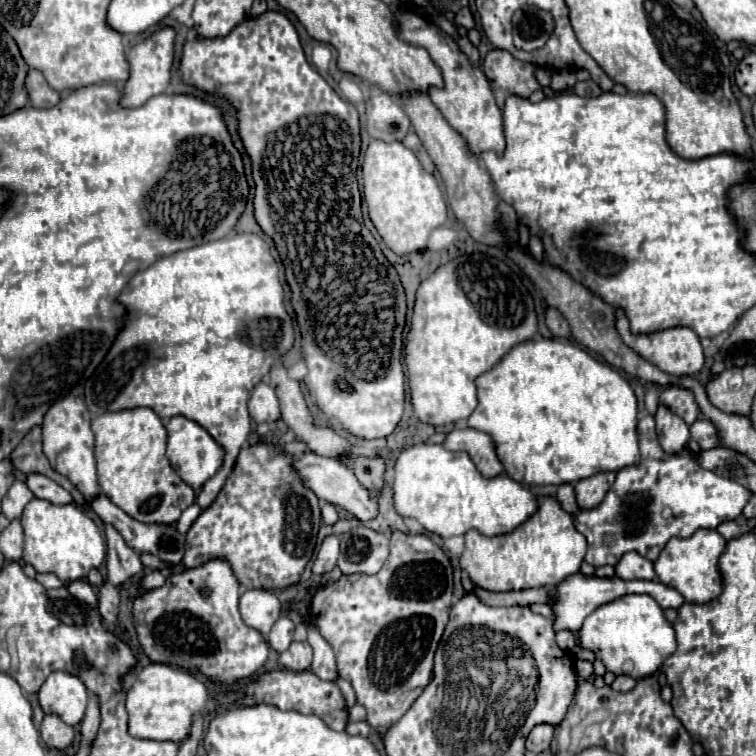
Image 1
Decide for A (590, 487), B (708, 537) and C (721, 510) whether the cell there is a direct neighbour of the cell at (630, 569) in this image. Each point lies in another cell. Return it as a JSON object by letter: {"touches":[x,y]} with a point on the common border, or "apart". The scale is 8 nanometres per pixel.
{"A":"apart","B":{"touches":[654,571]},"C":{"touches":[637,553]}}

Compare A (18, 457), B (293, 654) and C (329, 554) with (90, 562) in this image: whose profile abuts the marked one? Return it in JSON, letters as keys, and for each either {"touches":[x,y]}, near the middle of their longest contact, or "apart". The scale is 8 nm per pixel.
{"A":{"touches":[80,506]},"B":"apart","C":"apart"}

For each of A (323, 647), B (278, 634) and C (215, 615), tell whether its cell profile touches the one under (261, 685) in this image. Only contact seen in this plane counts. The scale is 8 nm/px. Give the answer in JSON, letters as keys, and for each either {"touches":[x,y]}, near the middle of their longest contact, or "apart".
{"A":{"touches":[319,676]},"B":"apart","C":{"touches":[253,678]}}

